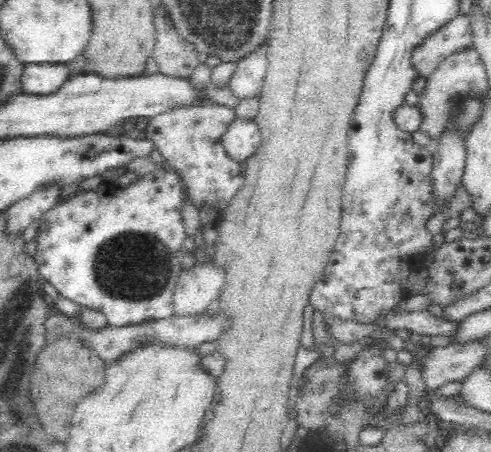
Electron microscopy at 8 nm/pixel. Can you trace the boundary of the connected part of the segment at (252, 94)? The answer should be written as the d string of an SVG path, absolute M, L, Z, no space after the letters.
M267 46L237 64L229 88L241 101L255 100L261 96L267 70L266 52Z

